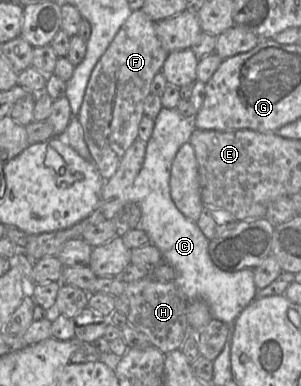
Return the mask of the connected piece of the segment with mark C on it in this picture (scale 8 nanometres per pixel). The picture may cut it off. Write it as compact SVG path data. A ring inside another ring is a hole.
M162 108L156 118L150 139L147 141L146 154L143 166L135 178L132 186L128 187L116 198L125 203L137 204L142 213L138 229L142 229L149 237L150 244L156 246L161 252L163 262L170 265L176 273L174 281L180 287L188 302L194 299L204 300L212 315L212 319L220 320L226 324L233 324L240 312L250 304L258 292L254 282L252 268L228 272L217 267L209 254L210 241L198 227L197 223L186 218L174 204L170 192L170 174L172 162L179 148L189 139L196 129L194 119L182 116L175 108Z

